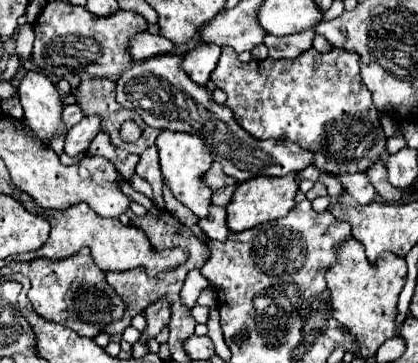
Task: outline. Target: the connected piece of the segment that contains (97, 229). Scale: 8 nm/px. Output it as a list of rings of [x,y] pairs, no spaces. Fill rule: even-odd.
[[[77,203],[77,207],[71,207],[67,211],[51,211],[51,235],[47,243],[37,253],[25,253],[23,261],[31,261],[37,257],[67,259],[81,247],[91,249],[95,265],[103,271],[127,271],[131,267],[145,267],[149,275],[157,275],[159,271],[177,265],[177,253],[173,249],[155,251],[141,229],[123,225],[119,219],[105,219],[97,215],[87,203]]]

